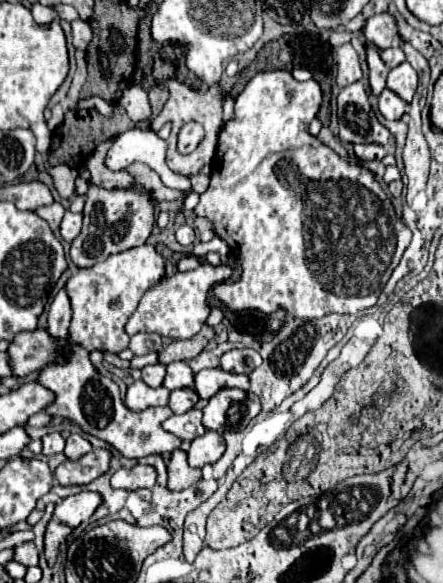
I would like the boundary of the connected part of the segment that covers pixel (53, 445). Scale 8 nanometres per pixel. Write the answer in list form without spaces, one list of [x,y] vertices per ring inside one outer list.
[[[49,432],[43,436],[43,454],[45,456],[53,456],[57,452],[61,452],[65,446],[65,440],[61,438],[59,432]]]

